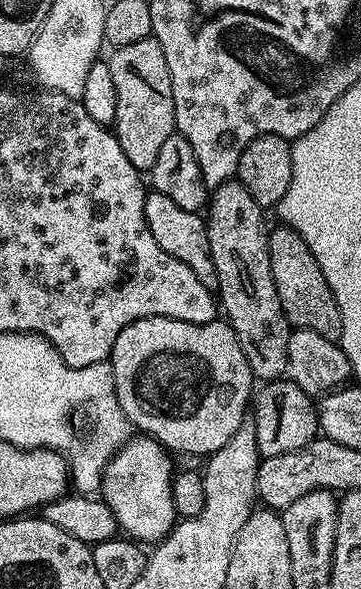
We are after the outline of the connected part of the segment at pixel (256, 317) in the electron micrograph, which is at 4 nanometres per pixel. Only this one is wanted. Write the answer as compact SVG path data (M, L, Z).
M236 179L211 190L206 206L218 305L234 335L238 335L242 355L246 355L246 363L250 363L253 378L260 383L279 381L287 374L286 347L290 332L278 299L278 287L274 287L274 275L270 271L270 225L264 222L264 213L265 210L254 203L254 195L250 195L250 191L246 191L246 187L242 187Z

